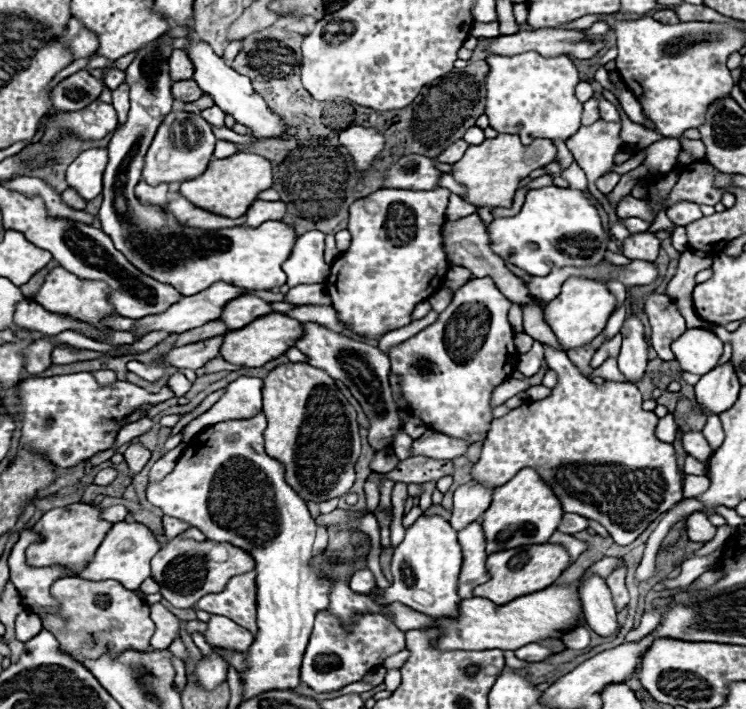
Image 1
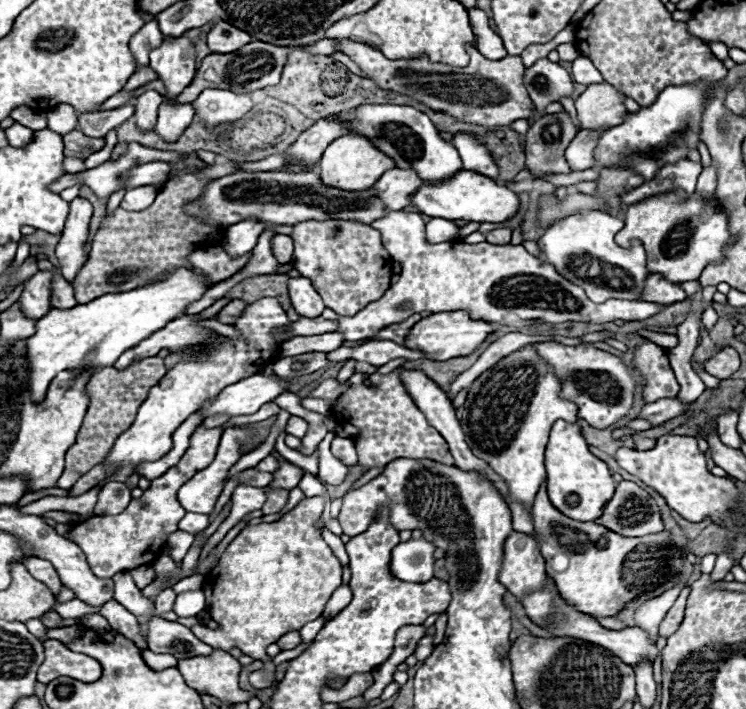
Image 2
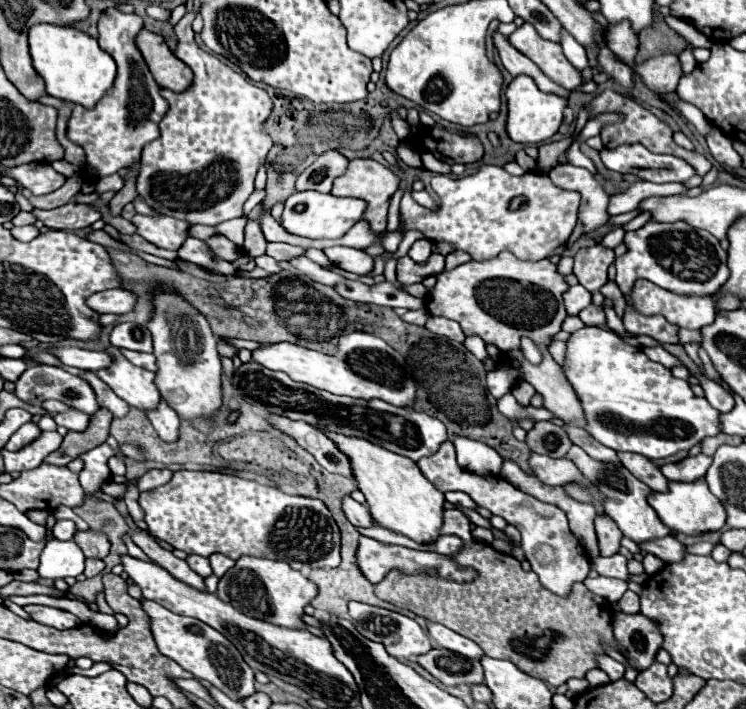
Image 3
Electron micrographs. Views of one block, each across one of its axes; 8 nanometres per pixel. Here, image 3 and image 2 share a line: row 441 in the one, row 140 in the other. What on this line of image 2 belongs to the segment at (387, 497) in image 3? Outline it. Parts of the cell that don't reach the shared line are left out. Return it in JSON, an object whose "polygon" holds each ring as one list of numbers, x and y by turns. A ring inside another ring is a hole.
{"polygon":[[346,134,326,146,320,158,320,180,324,182,324,186,336,186,340,190,368,190,390,168,394,168,394,162,380,150,376,150,368,142,368,138]]}

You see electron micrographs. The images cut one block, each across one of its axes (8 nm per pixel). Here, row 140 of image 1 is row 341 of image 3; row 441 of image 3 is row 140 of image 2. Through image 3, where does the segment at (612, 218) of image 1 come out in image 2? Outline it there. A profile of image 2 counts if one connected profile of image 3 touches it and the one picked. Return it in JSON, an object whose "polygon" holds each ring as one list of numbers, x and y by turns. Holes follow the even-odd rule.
{"polygon":[[696,80,682,86,666,86,650,106,640,106,638,112,626,112,620,126,600,132,592,168,620,166,648,180,654,178,656,172,666,164,686,160,690,150,698,150,702,114,710,100,712,88,708,80]]}

